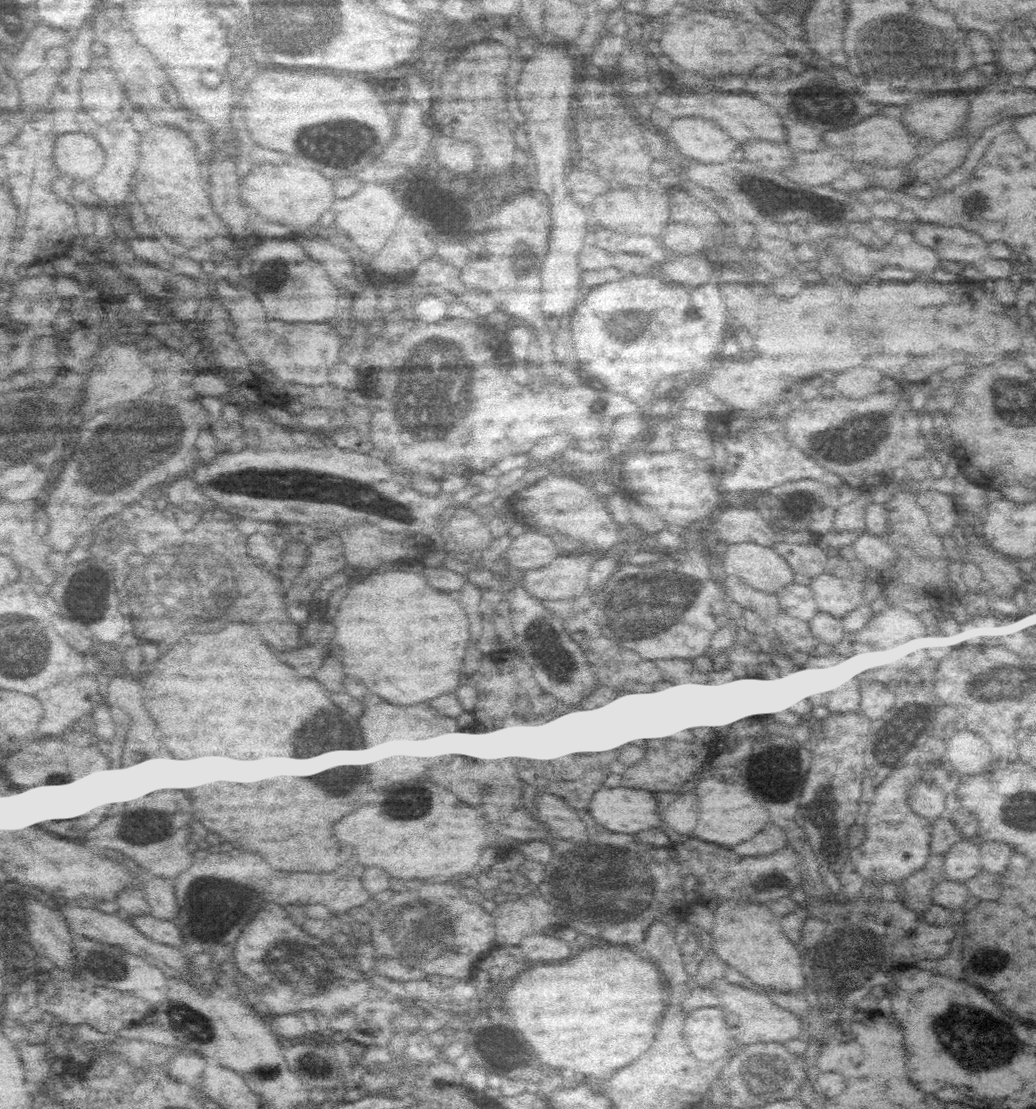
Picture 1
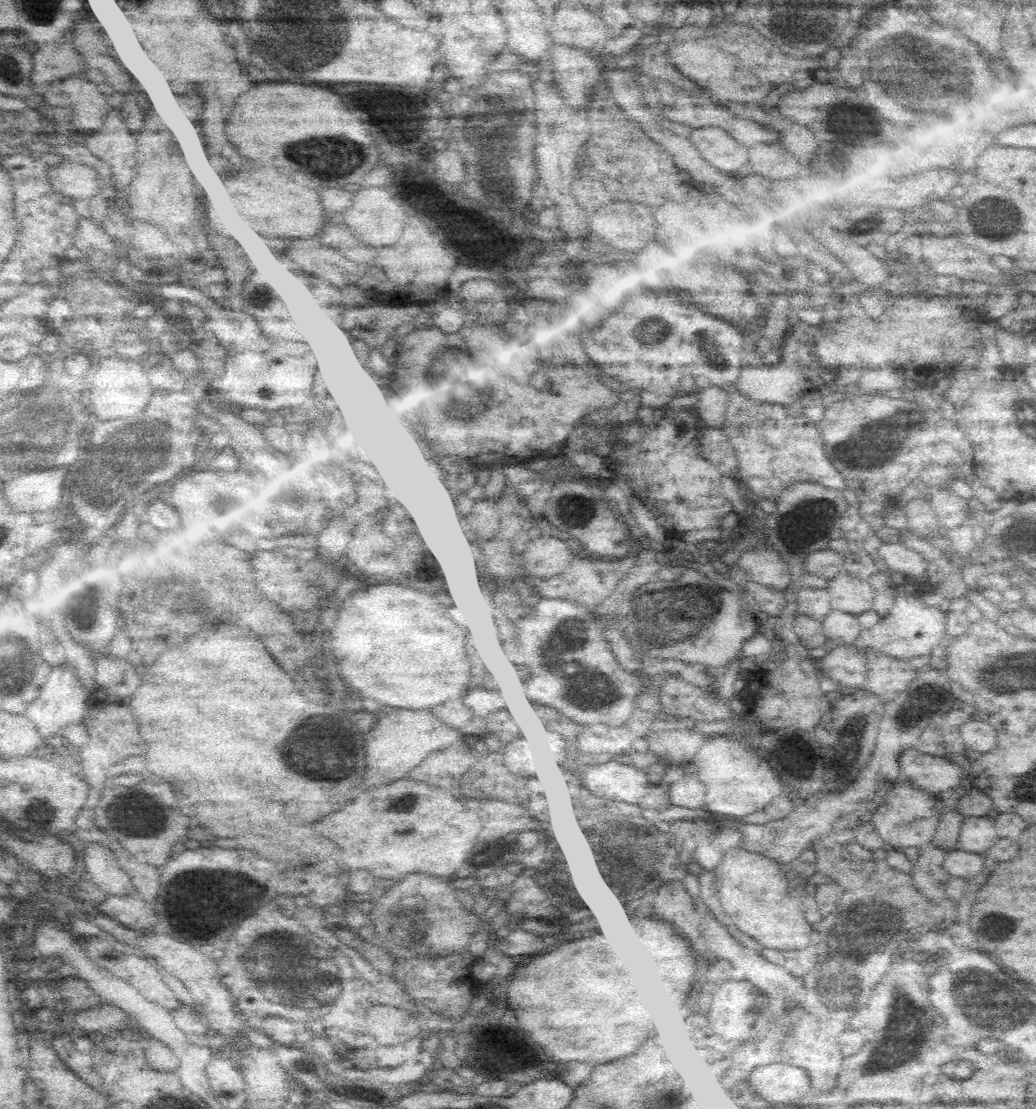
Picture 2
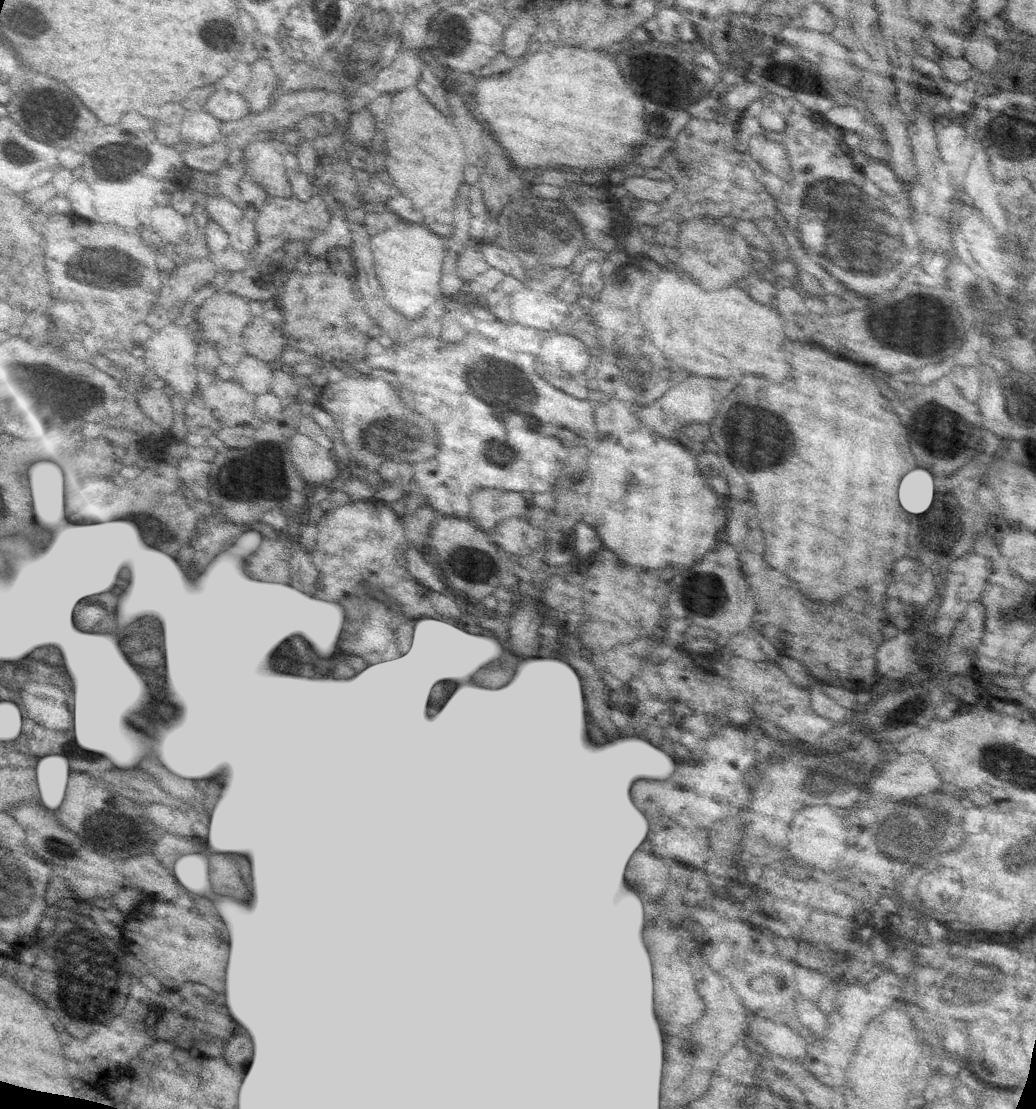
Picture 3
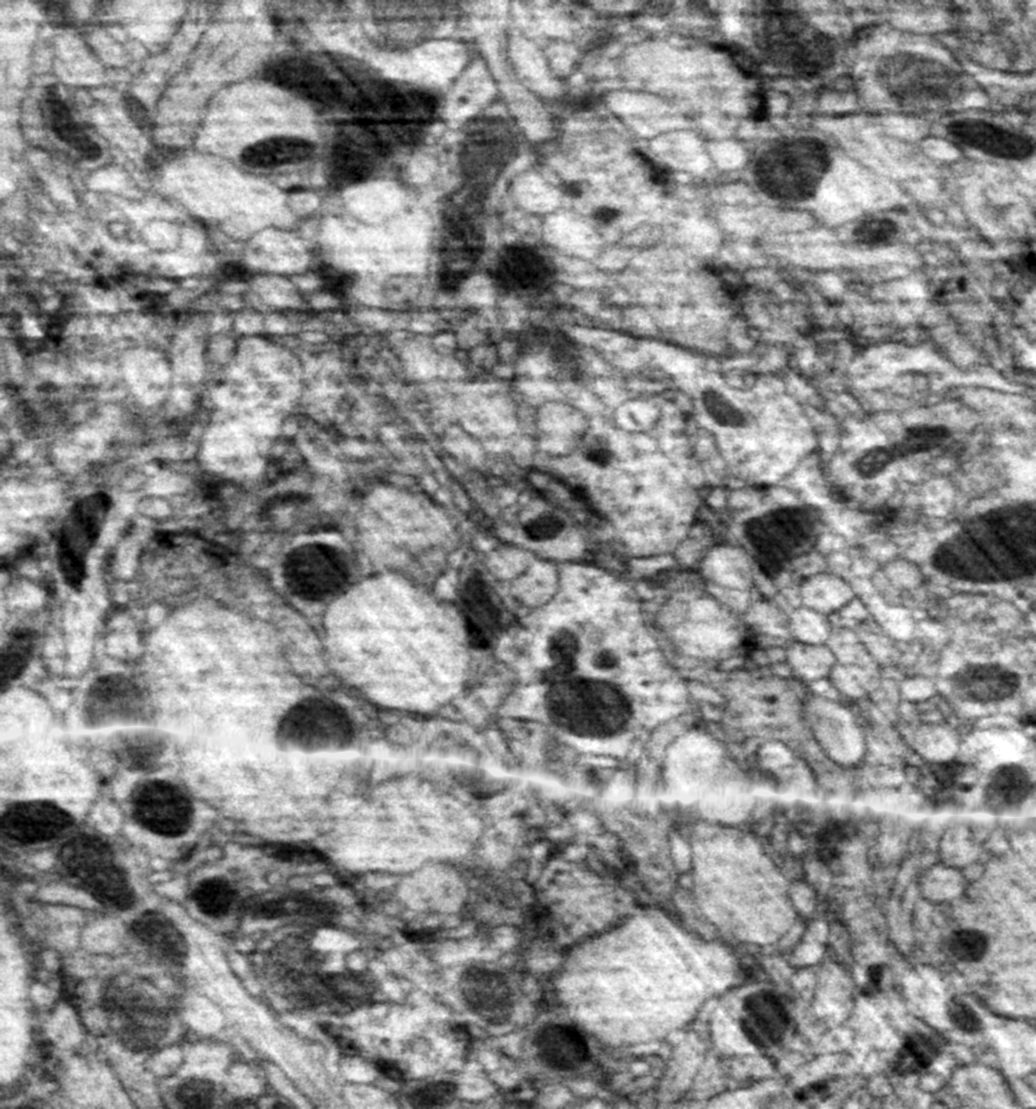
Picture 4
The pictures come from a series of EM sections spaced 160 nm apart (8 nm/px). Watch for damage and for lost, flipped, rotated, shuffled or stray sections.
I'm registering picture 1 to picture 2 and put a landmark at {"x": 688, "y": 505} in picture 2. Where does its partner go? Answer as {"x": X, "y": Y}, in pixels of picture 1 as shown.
{"x": 668, "y": 496}

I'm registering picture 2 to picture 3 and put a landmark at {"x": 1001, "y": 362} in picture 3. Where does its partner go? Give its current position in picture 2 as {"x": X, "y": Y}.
{"x": 111, "y": 895}

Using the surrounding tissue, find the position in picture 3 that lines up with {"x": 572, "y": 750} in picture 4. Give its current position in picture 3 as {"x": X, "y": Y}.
{"x": 519, "y": 342}

